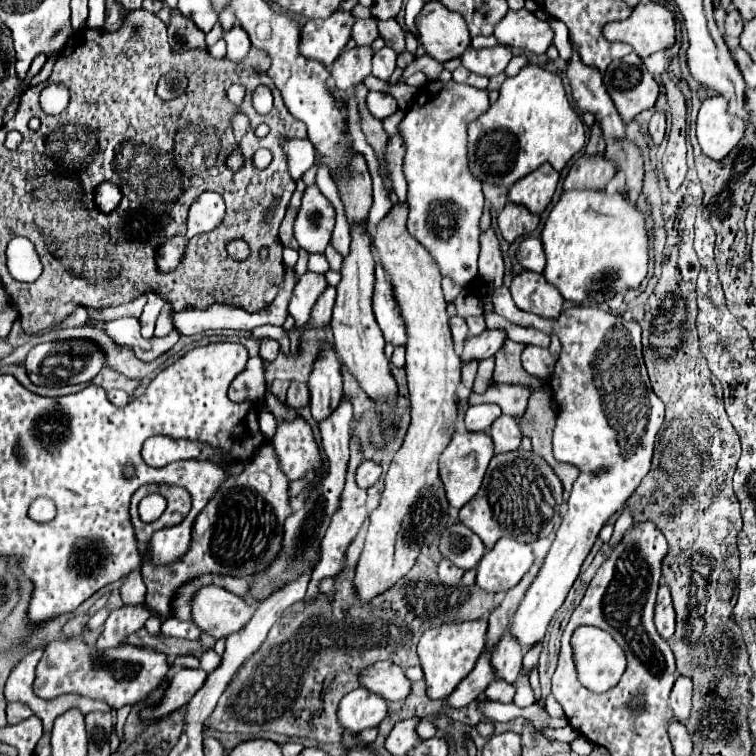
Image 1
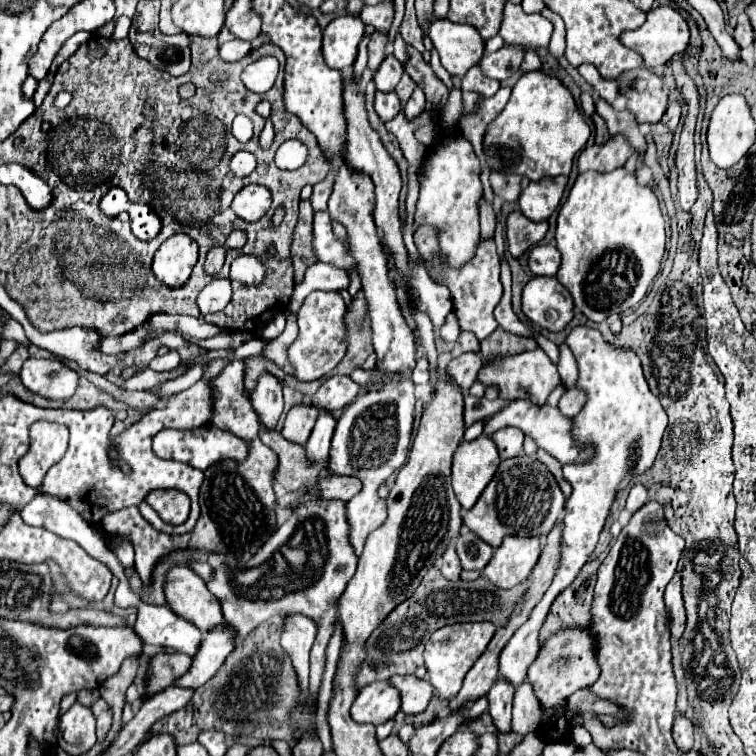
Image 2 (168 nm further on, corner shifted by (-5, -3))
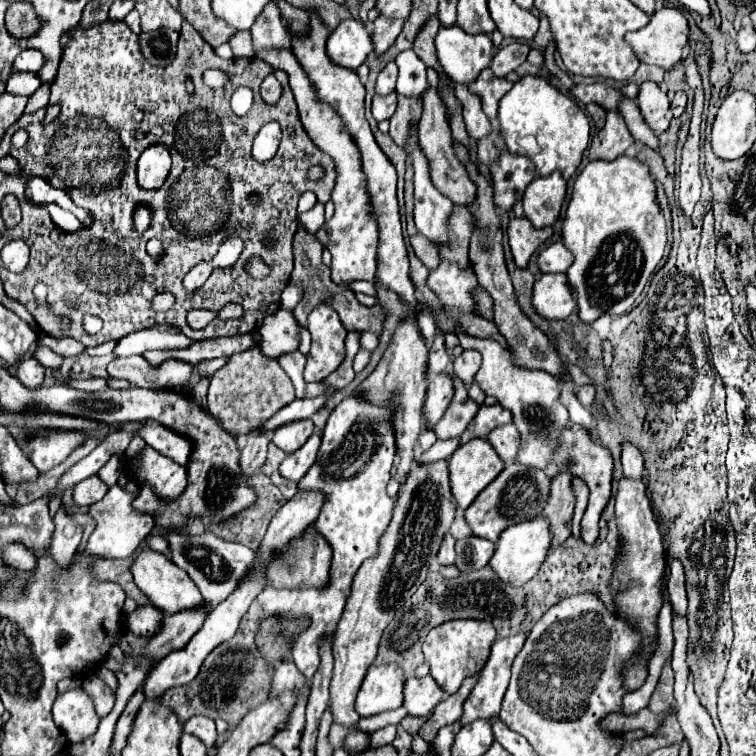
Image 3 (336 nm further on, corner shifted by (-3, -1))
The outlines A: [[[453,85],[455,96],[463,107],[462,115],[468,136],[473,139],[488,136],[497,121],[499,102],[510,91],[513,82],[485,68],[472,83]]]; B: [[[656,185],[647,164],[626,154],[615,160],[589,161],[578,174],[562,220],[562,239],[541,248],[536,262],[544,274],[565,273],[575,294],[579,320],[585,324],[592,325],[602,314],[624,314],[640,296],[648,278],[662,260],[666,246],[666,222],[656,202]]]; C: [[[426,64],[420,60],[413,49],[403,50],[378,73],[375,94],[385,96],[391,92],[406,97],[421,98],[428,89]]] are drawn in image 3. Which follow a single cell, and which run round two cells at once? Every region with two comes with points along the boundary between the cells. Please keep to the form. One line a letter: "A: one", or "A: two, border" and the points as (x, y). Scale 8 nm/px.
A: two, border (467, 85), (469, 90), (479, 97), (483, 113), (493, 124)
B: two, border (561, 240), (572, 255), (571, 263), (565, 272)
C: two, border (395, 62), (397, 69), (395, 90)

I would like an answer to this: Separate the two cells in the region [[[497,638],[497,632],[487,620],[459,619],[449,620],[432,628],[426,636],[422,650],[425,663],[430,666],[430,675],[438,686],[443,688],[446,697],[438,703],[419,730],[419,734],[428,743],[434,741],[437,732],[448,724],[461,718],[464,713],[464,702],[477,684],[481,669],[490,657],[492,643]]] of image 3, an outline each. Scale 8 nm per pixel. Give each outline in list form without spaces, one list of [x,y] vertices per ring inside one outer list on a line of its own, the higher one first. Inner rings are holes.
[[[449,620],[430,630],[422,644],[423,655],[425,663],[430,666],[430,675],[446,696],[455,694],[465,678],[484,669],[496,638],[497,632],[487,620]]]
[[[481,671],[473,676],[465,678],[460,685],[460,688],[455,694],[447,695],[432,711],[428,718],[419,730],[419,734],[428,743],[434,741],[437,732],[448,724],[452,724],[461,718],[464,713],[464,702],[470,696],[470,692],[477,684]]]

